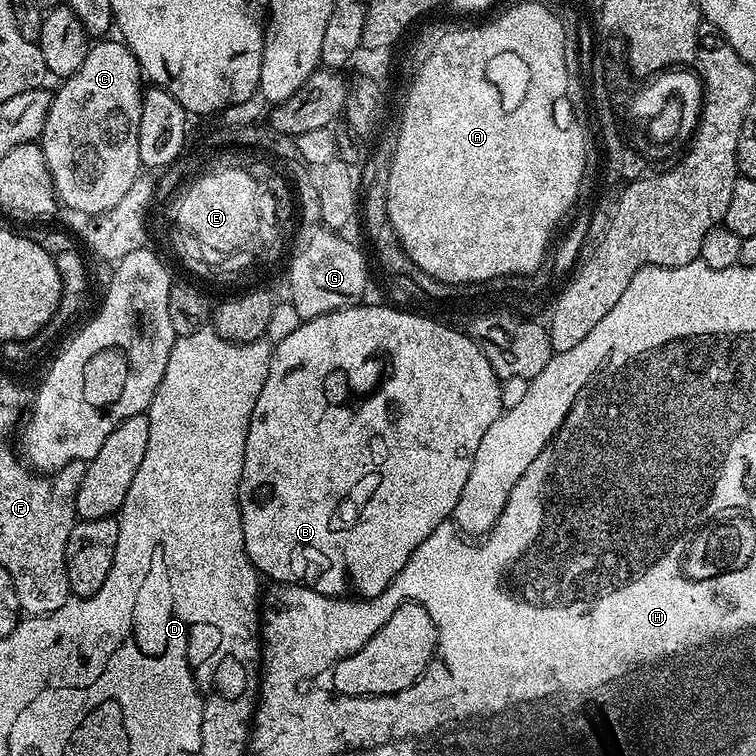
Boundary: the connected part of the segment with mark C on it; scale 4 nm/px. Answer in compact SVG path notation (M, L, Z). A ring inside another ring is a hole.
M100 38L89 47L82 66L63 81L60 89L52 92L50 110L46 114L44 129L38 141L44 165L52 175L57 201L63 207L76 210L93 218L111 210L126 195L127 183L116 184L116 176L132 178L141 171L138 158L138 118L142 118L142 98L145 89L140 88L142 69L140 63L124 41L119 38Z

